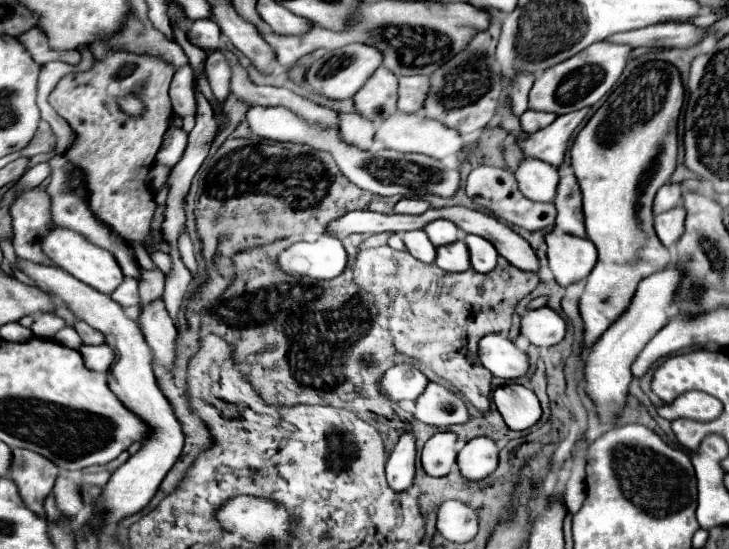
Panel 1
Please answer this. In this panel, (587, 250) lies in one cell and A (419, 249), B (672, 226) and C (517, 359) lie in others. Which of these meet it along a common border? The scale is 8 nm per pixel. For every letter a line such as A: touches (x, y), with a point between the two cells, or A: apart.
A: apart
B: apart
C: apart

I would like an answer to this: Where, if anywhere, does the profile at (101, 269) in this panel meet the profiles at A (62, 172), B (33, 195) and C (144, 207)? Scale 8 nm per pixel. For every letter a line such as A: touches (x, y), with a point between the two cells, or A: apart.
A: touches (95, 243)
B: touches (44, 252)
C: apart

